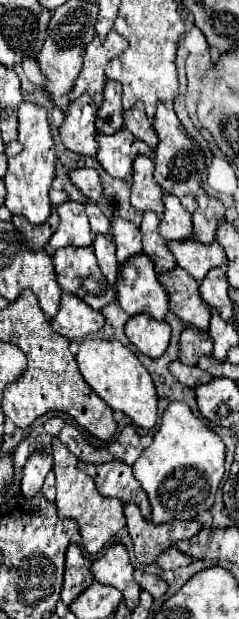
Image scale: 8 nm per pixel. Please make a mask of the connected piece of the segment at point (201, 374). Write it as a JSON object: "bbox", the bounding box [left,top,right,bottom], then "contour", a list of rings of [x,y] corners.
{"bbox":[168,359,212,389],"contour":[[[178,359],[172,361],[168,369],[170,369],[170,373],[172,373],[182,385],[186,385],[186,387],[190,387],[190,389],[194,389],[194,387],[198,387],[198,385],[204,385],[204,383],[208,383],[208,381],[212,379],[210,373],[206,373],[206,371],[202,371],[202,369],[198,369],[198,367],[188,367],[188,365],[180,363]]]}

